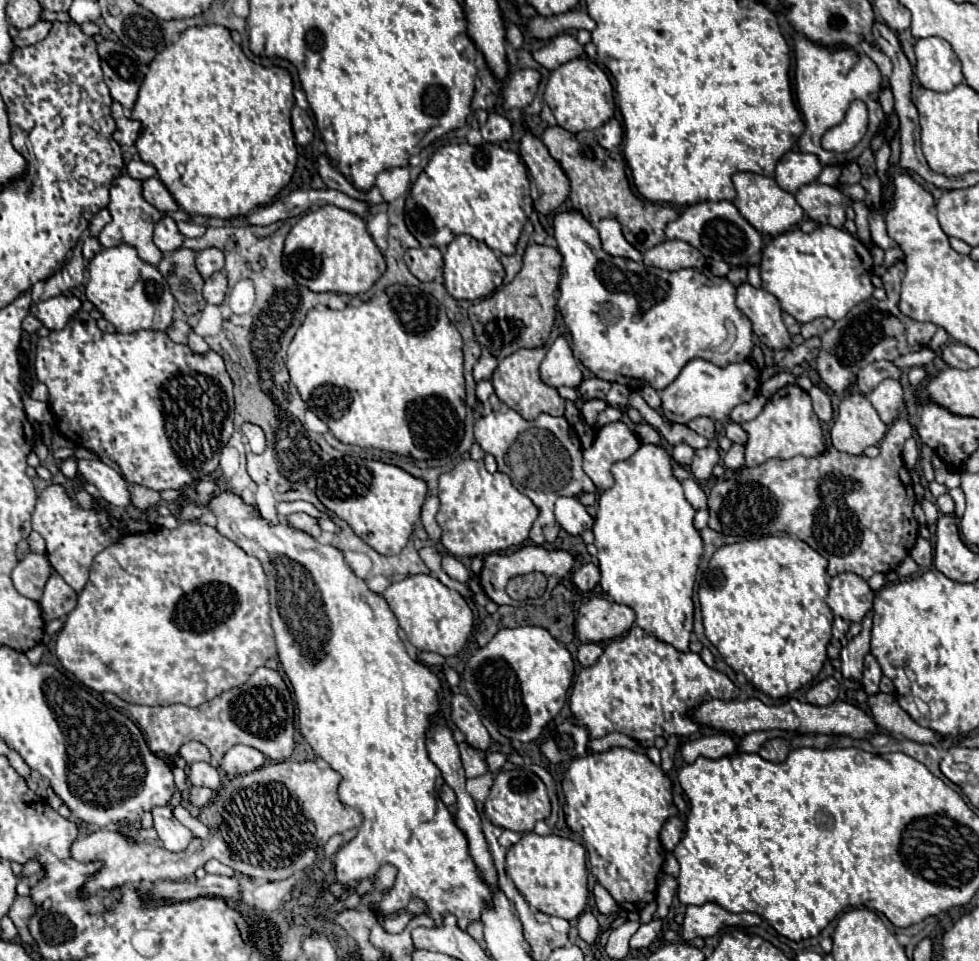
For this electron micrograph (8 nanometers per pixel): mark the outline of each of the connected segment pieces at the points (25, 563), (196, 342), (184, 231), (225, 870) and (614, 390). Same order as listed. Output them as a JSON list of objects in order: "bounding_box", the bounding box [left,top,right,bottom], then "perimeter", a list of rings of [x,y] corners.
[{"bounding_box":[12,552,52,600],"perimeter":[[[30,552],[14,568],[12,582],[14,582],[14,588],[22,596],[26,596],[30,600],[40,600],[42,592],[44,592],[44,586],[46,586],[46,580],[48,580],[50,574],[52,574],[52,566],[46,560],[46,556]]]},{"bounding_box":[188,332,210,354],"perimeter":[[[190,332],[190,336],[188,336],[188,346],[190,346],[190,350],[194,350],[194,354],[206,354],[210,350],[208,344],[204,342],[204,338],[196,336],[194,332]]]},{"bounding_box":[178,222,206,238],"perimeter":[[[178,222],[178,230],[180,230],[180,234],[182,234],[182,236],[186,236],[186,238],[200,238],[200,236],[206,232],[206,228],[204,228],[204,226],[186,224],[186,222]]]},{"bounding_box":[204,860,236,876],"perimeter":[[[210,860],[206,866],[204,866],[204,870],[208,872],[208,874],[222,874],[222,876],[230,876],[230,874],[236,874],[230,866],[226,866],[226,864],[222,864],[222,862],[218,862],[218,860]]]},{"bounding_box":[606,384,630,408],"perimeter":[[[612,384],[606,402],[608,402],[610,406],[620,406],[620,408],[624,408],[624,406],[628,404],[628,396],[630,396],[630,390],[628,390],[626,386],[622,386],[622,384]]]}]

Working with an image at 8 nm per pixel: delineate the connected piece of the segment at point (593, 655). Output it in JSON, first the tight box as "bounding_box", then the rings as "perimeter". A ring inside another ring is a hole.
{"bounding_box":[576,642,602,668],"perimeter":[[[588,642],[588,644],[580,644],[576,658],[586,668],[586,666],[592,666],[598,660],[600,654],[602,654],[602,646],[594,644],[594,642]]]}

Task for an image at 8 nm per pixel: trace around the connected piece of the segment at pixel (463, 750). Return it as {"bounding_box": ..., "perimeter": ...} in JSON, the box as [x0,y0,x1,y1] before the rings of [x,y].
{"bounding_box":[460,742,488,778],"perimeter":[[[462,742],[460,744],[460,754],[462,754],[462,764],[464,764],[464,770],[466,770],[466,778],[476,778],[476,776],[482,776],[482,774],[488,772],[484,750],[472,748],[470,744]]]}

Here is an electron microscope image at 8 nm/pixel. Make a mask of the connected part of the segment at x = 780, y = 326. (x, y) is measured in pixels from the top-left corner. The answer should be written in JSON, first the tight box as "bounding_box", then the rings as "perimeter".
{"bounding_box":[736,282,792,352],"perimeter":[[[746,282],[738,288],[736,306],[746,314],[746,318],[752,322],[754,334],[770,350],[778,352],[792,346],[792,336],[782,322],[782,310],[778,306],[778,300],[770,292],[754,288]]]}

